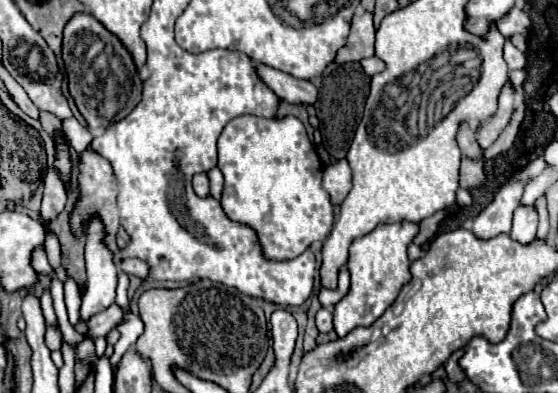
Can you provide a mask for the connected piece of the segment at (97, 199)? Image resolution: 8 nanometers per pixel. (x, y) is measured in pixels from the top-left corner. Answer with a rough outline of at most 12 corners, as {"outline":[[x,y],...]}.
{"outline":[[98,153],[80,155],[80,191],[72,229],[98,211],[106,243],[118,253],[118,203],[112,165]]}

